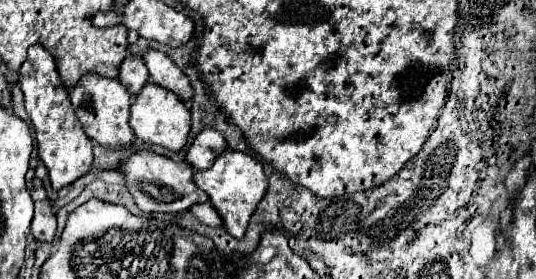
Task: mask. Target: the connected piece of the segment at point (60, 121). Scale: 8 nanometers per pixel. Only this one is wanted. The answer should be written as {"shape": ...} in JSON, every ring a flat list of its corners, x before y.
{"shape":[[33,44,29,48,29,56,19,70,19,86,25,96,25,110,35,128,39,158,49,170,53,190,59,190,89,172,93,162,91,140,85,136,81,124,77,122,77,116,73,114,67,88,57,74,53,56,41,44]]}

